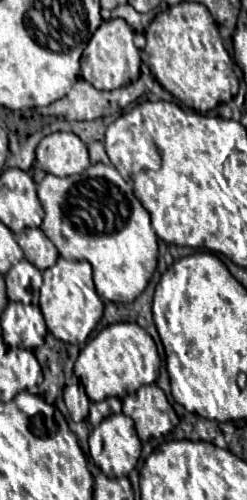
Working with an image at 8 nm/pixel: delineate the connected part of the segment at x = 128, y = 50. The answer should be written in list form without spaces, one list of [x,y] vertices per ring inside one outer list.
[[[120,18],[102,22],[100,28],[90,38],[88,46],[84,48],[80,60],[82,78],[86,70],[86,82],[90,82],[98,90],[116,90],[137,79],[140,76],[141,57],[140,50],[134,44],[134,36],[134,30]]]

